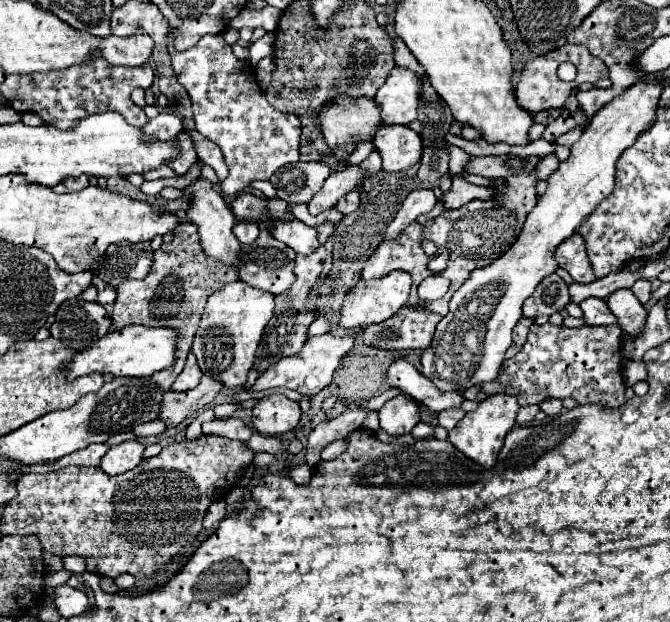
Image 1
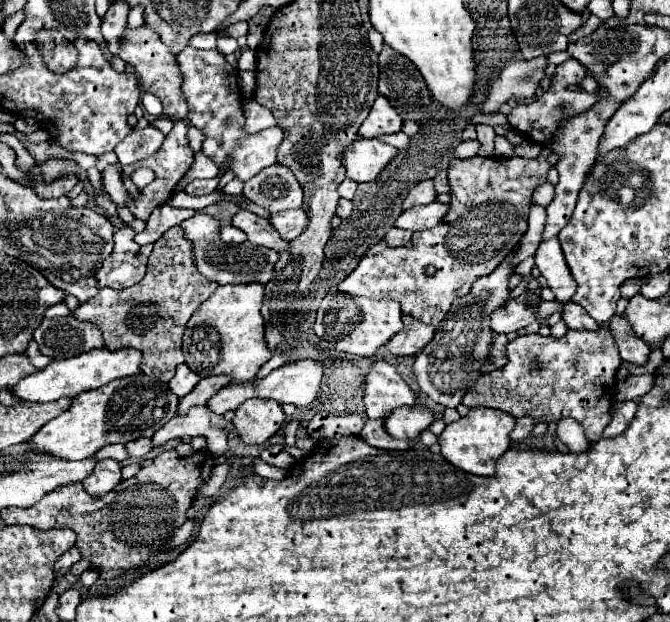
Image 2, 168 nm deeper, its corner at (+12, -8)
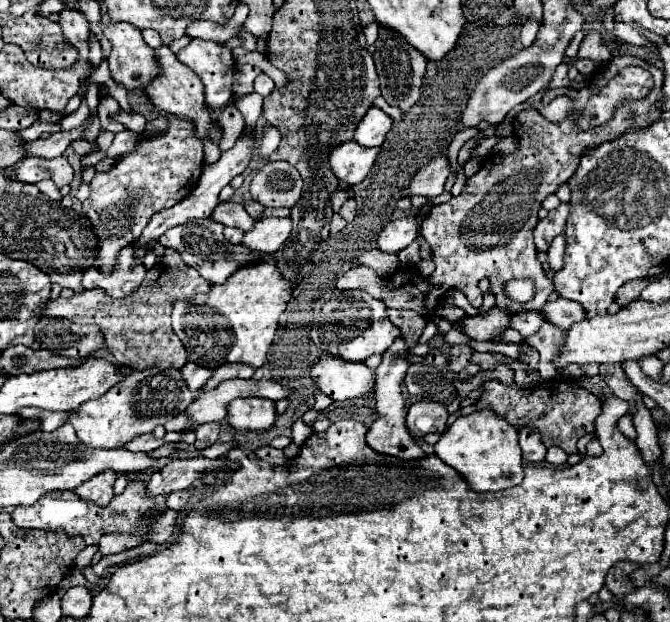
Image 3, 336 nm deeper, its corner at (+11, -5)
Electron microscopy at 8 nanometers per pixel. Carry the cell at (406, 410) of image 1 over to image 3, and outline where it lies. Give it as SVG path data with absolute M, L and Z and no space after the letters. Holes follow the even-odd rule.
M421 400L415 402L407 412L407 428L413 436L425 436L427 432L443 434L447 430L447 406L441 402Z

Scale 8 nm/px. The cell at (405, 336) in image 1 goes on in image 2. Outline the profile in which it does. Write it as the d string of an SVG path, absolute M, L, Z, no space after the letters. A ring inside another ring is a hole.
M404 315L404 329L396 333L384 347L396 357L414 357L432 339L434 331L434 325L426 325L412 315Z

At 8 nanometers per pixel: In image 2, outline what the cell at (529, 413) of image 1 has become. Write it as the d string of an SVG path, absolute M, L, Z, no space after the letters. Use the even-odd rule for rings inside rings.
M528 415L526 417L518 417L516 425L514 425L512 433L510 433L510 439L512 441L522 441L522 439L530 437L532 435L532 425L534 425L532 417L528 417Z

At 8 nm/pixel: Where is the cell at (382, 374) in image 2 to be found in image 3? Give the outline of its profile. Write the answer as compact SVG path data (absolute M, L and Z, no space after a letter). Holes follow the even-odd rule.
M321 356L311 368L311 380L317 390L337 402L369 398L375 370L367 368L363 362L341 362L333 356Z

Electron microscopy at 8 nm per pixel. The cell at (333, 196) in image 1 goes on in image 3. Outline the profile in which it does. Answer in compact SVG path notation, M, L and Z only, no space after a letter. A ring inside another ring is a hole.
M263 218L255 222L255 226L245 232L241 244L249 250L261 252L277 252L279 246L289 238L291 220L289 218Z

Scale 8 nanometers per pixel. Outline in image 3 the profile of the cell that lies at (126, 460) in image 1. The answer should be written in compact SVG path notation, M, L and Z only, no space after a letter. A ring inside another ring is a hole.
M107 470L105 474L97 474L97 478L91 478L89 482L81 484L75 494L83 500L91 500L97 506L107 506L113 498L113 482L115 482L117 474L113 474L111 470Z

